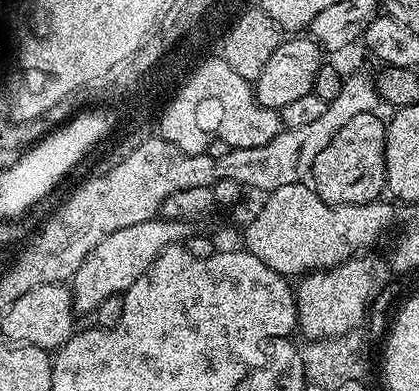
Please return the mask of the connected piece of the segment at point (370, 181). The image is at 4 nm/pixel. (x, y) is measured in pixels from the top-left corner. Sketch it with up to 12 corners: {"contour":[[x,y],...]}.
{"contour":[[360,113],[315,155],[311,185],[328,205],[386,192],[385,132]]}

